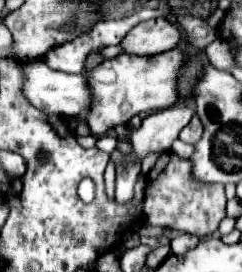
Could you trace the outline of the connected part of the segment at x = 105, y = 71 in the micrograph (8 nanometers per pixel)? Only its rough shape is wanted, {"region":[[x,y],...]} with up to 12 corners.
{"region":[[123,53],[85,71],[102,136],[177,103],[189,53]]}

